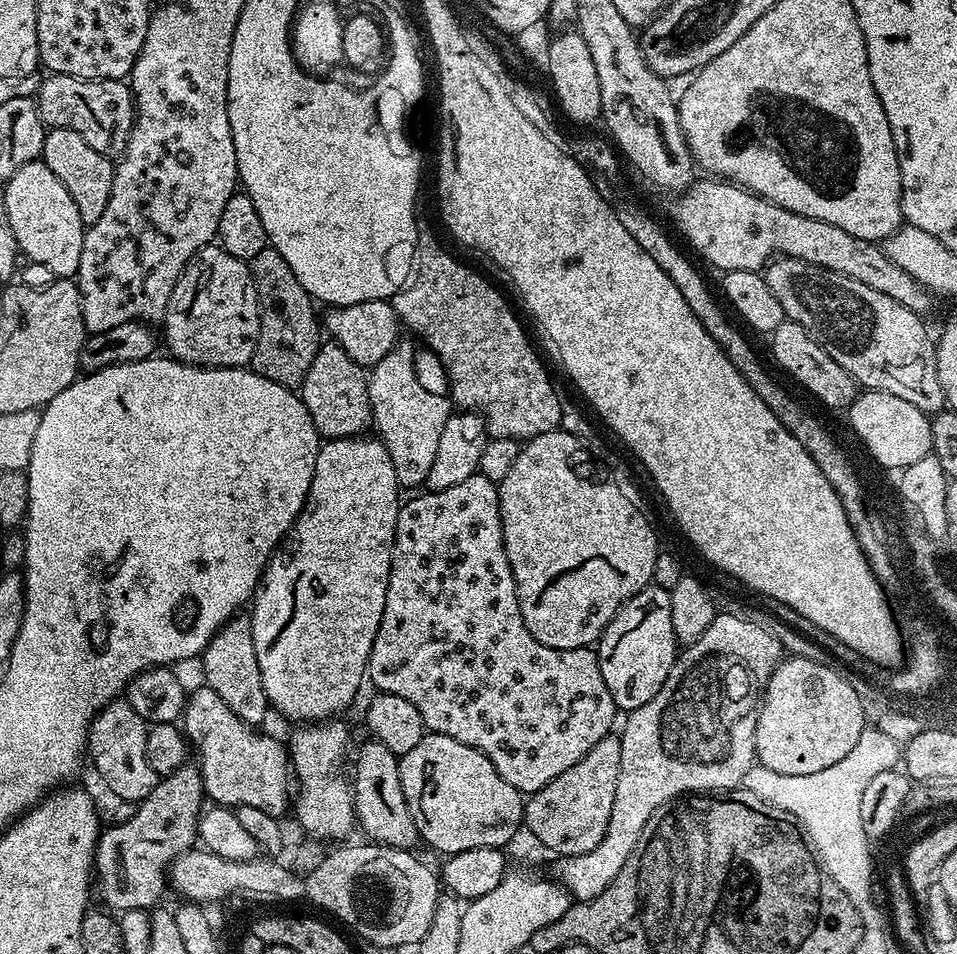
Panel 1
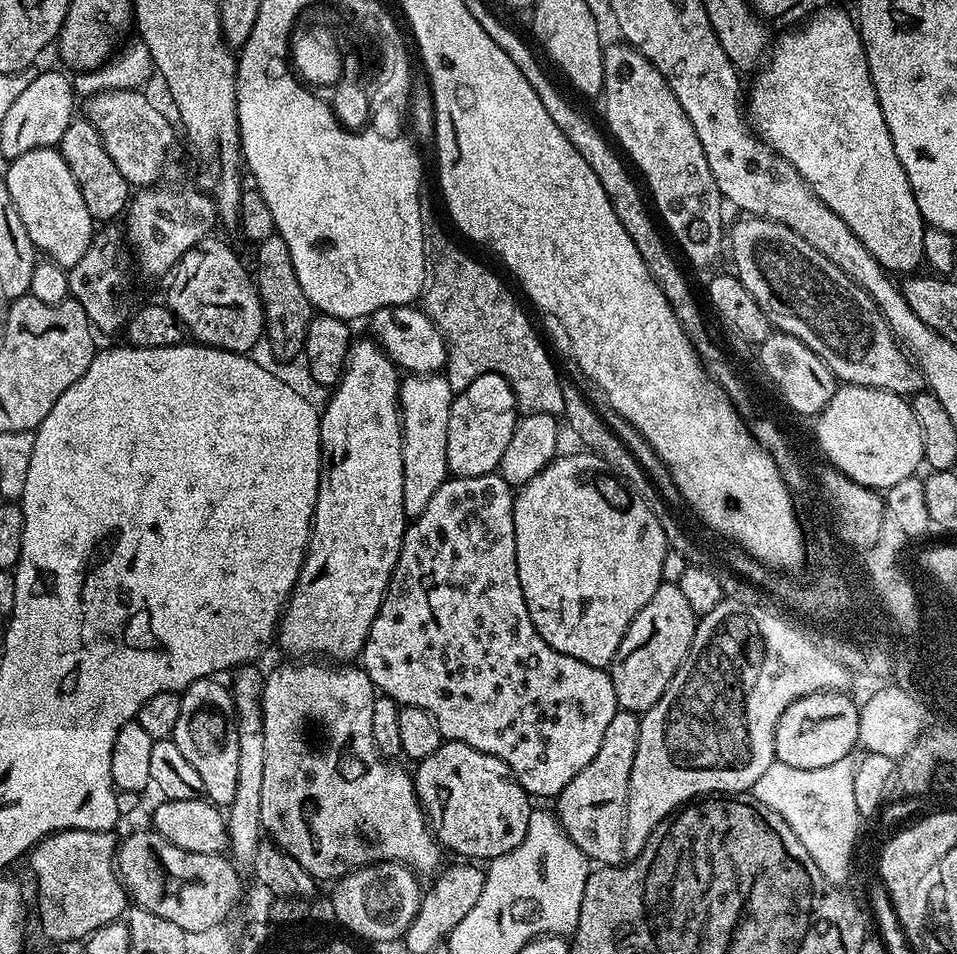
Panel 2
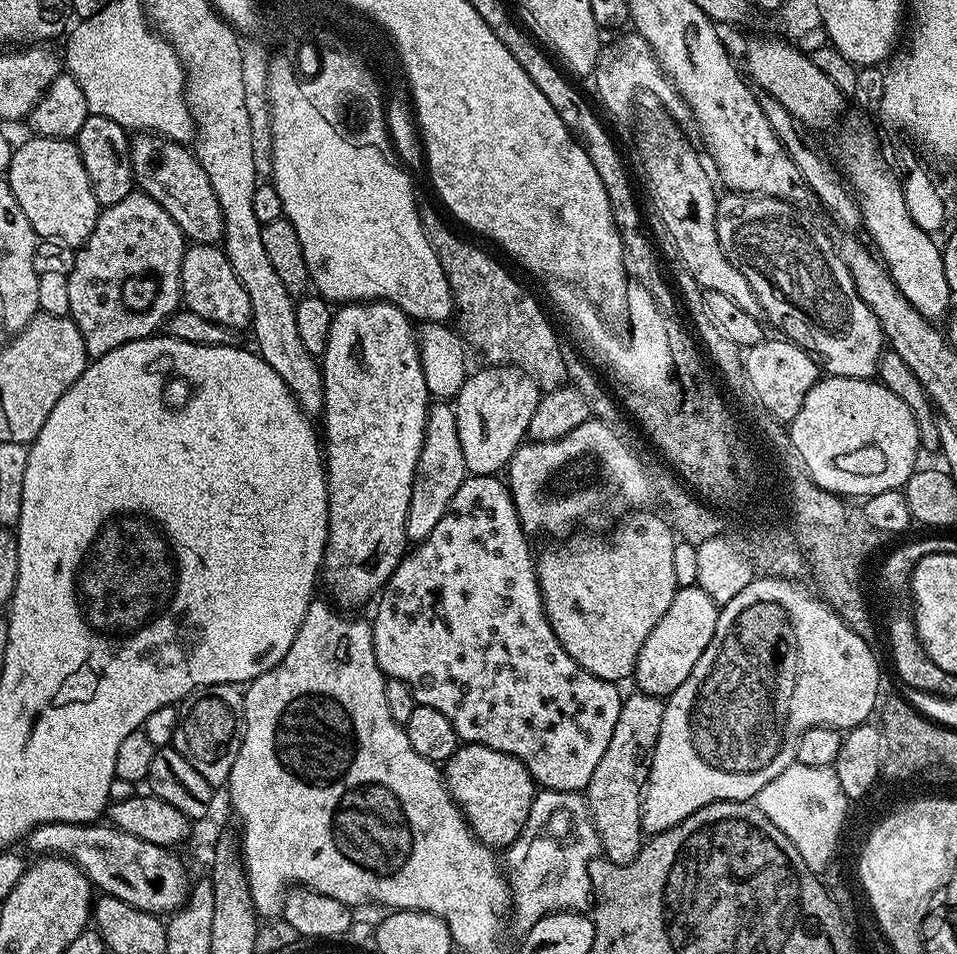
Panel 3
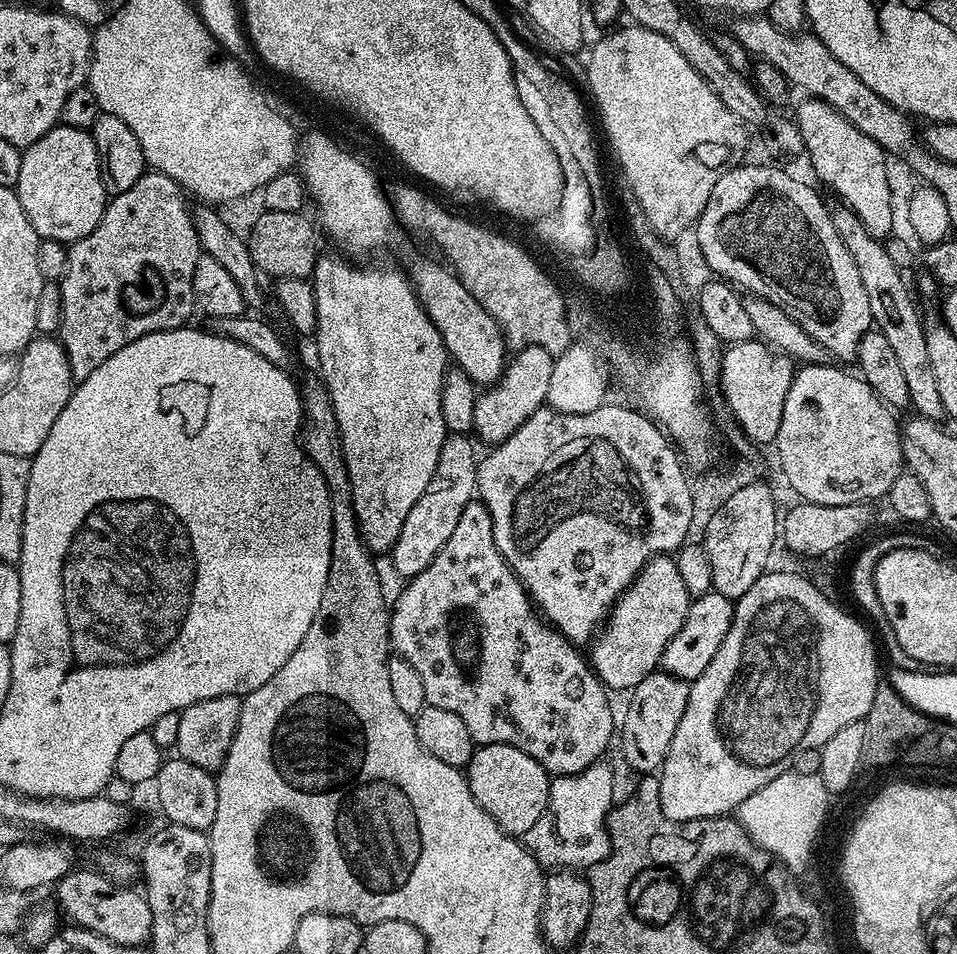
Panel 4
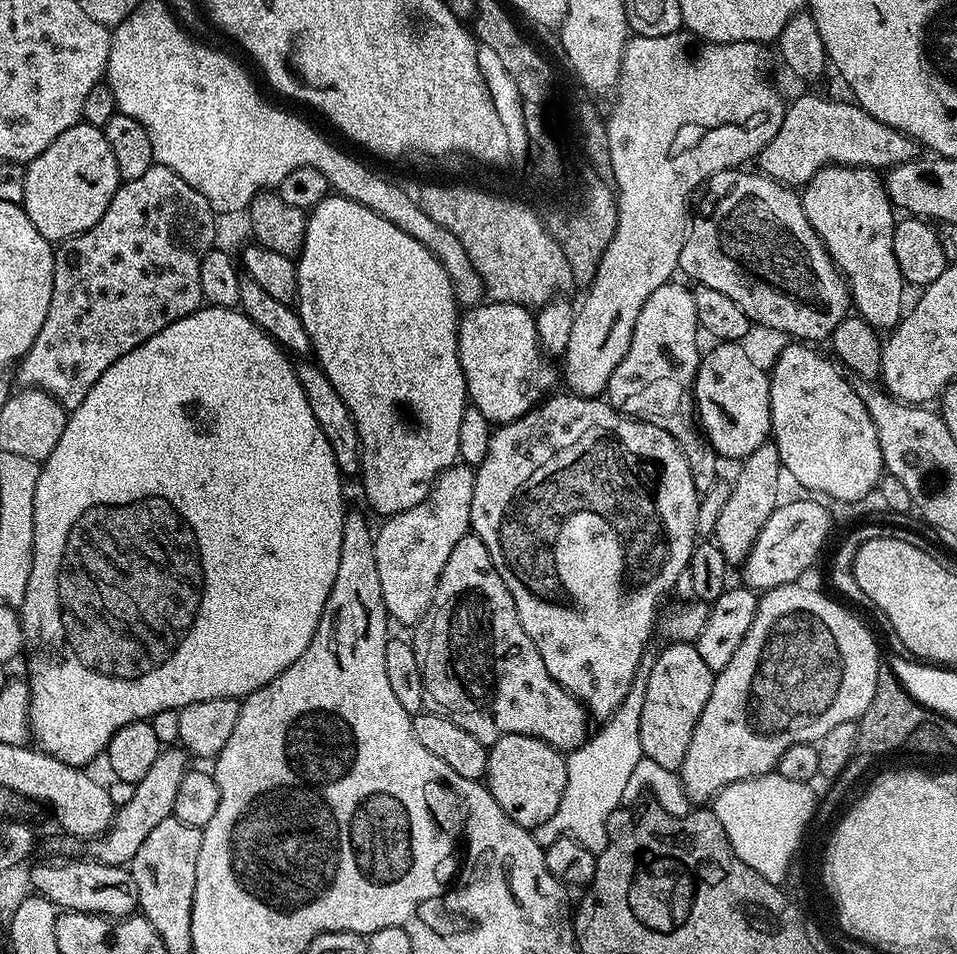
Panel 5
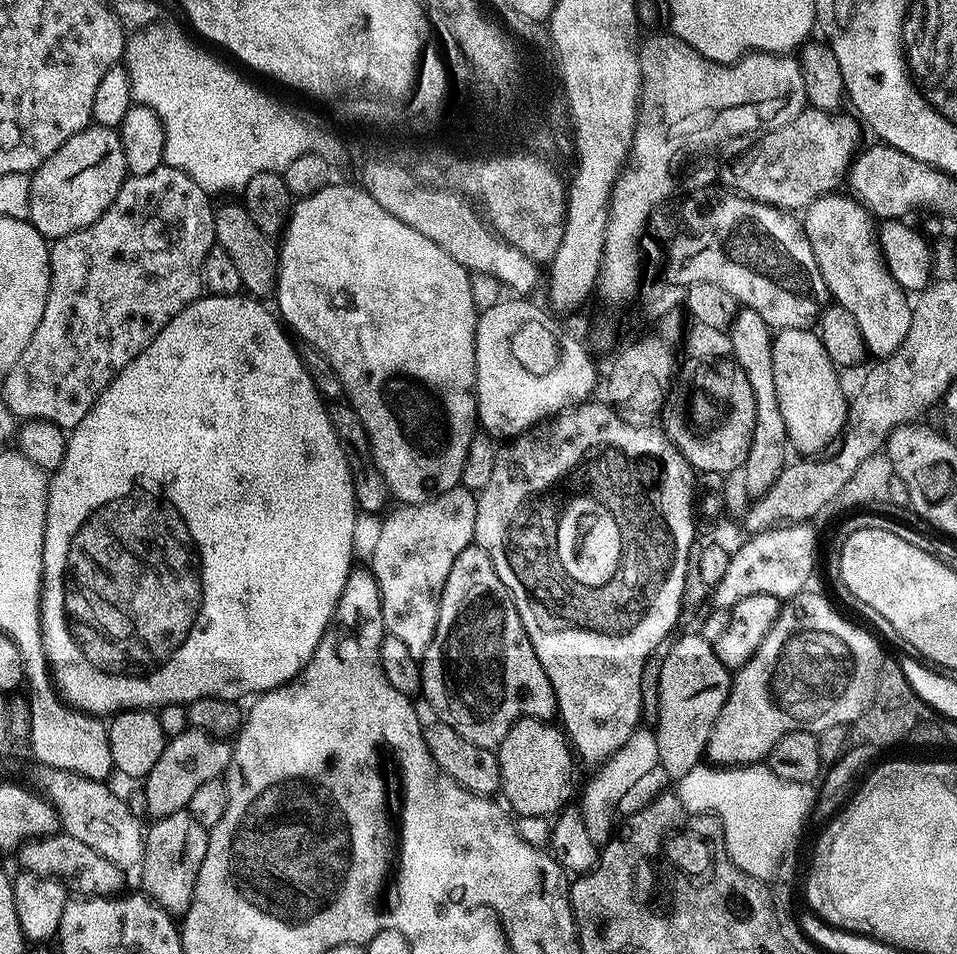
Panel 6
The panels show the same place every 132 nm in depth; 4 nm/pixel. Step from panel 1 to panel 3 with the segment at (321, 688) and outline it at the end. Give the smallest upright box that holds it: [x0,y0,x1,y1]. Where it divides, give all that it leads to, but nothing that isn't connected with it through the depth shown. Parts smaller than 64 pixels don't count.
[322,300,430,610]

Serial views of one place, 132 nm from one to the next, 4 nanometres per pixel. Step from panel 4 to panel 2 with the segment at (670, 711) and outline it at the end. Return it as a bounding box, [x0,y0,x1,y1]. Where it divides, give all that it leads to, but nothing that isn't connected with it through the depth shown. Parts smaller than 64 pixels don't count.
[554,710,640,866]

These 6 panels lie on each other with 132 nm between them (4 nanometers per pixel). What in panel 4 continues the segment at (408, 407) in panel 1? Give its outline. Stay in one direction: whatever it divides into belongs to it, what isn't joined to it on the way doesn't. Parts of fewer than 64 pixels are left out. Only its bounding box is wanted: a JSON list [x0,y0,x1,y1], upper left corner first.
[390,434,478,578]

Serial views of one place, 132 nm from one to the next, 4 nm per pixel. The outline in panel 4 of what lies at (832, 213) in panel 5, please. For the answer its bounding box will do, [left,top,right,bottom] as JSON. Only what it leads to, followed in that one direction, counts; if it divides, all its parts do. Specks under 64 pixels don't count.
[794,98,891,238]

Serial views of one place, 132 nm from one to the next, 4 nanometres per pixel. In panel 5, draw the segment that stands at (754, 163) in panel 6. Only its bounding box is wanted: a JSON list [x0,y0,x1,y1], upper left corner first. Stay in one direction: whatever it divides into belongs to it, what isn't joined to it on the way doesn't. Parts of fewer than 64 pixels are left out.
[759,96,918,186]

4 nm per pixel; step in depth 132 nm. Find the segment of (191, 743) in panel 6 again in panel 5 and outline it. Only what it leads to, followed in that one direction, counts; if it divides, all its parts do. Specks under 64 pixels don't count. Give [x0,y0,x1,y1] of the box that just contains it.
[87,746,190,866]

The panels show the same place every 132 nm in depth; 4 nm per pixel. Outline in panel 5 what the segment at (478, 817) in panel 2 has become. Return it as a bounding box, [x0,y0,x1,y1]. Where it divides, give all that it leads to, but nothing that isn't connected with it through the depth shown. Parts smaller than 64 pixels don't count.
[486,734,566,830]

